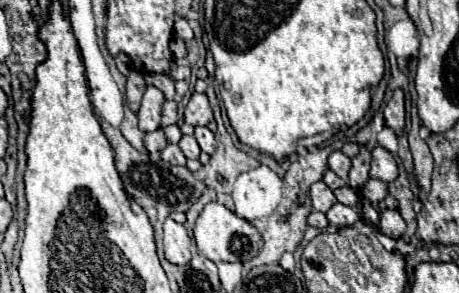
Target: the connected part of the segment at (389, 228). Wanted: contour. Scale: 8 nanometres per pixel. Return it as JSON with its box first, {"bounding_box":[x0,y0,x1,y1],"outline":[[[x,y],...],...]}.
{"bounding_box":[378,210,406,238],"outline":[[[382,210],[378,230],[390,238],[400,238],[406,230],[406,222],[402,220],[398,210]]]}

